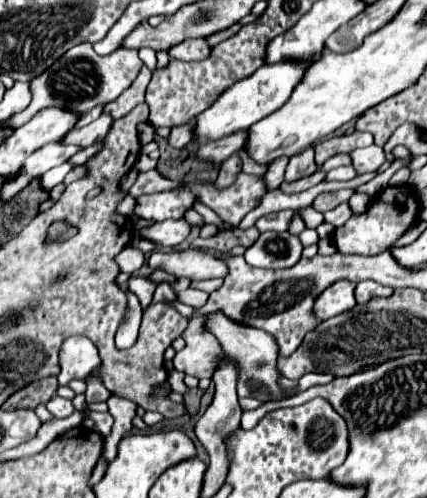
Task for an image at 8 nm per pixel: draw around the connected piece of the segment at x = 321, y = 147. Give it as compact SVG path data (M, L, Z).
M354 131L354 133L342 135L342 137L324 139L324 141L314 145L316 163L322 165L328 157L332 157L336 153L350 153L358 147L366 147L366 145L372 145L372 143L374 143L374 137L370 133L362 133L362 131Z

